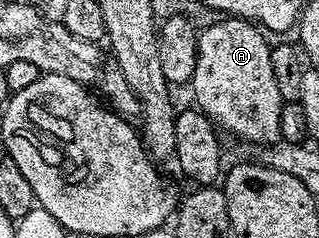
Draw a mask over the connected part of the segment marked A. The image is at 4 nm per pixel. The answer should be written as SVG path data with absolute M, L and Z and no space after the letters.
M220 17L217 23L209 25L205 31L199 32L196 44L198 57L194 65L194 73L190 90L196 98L195 106L203 111L221 132L229 131L236 139L244 143L253 143L256 149L269 147L281 141L280 122L285 101L278 93L278 81L274 81L274 65L270 65L272 47L267 43L265 32L239 17Z

